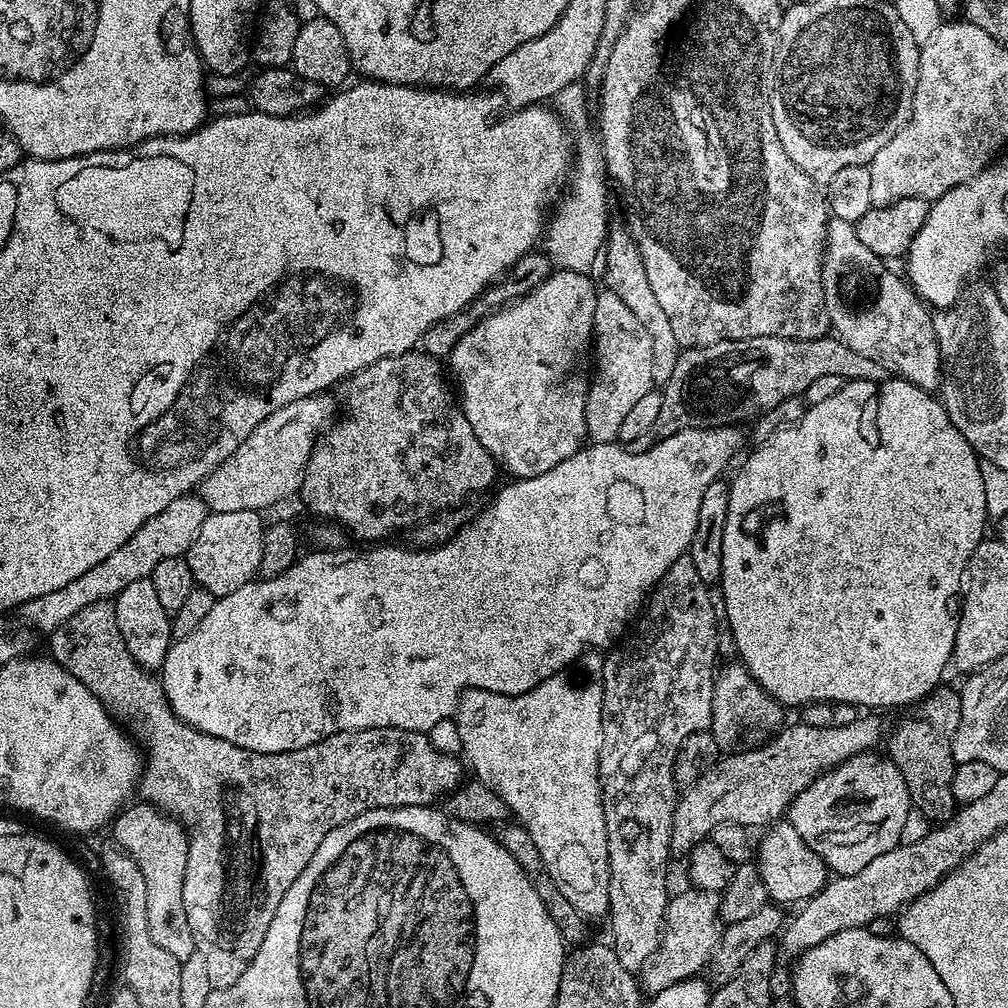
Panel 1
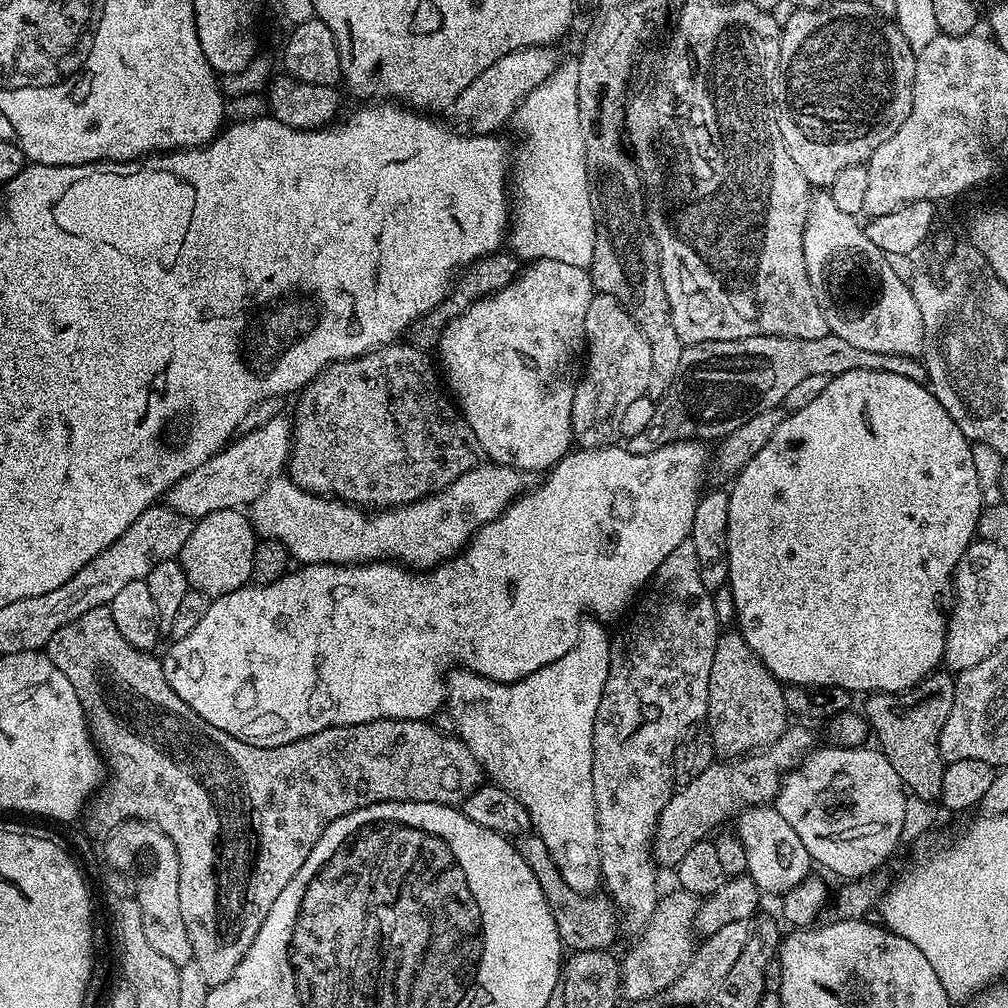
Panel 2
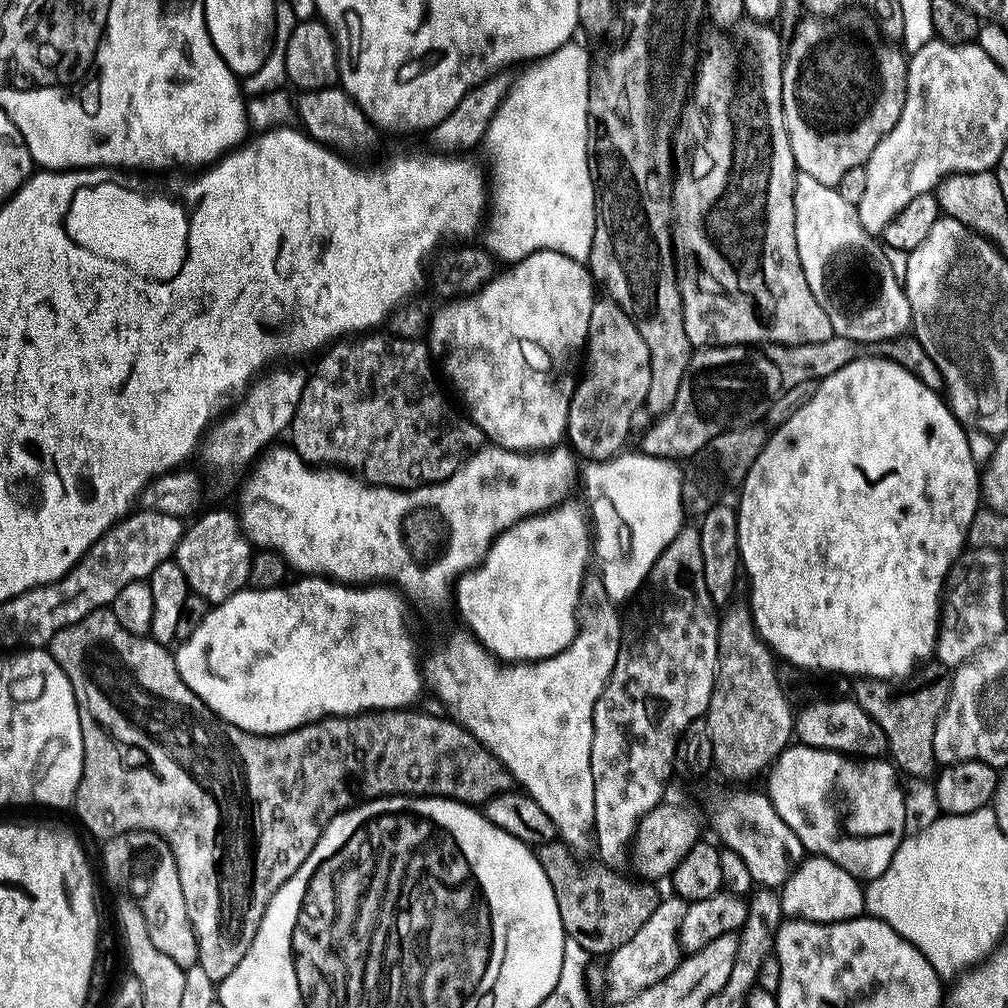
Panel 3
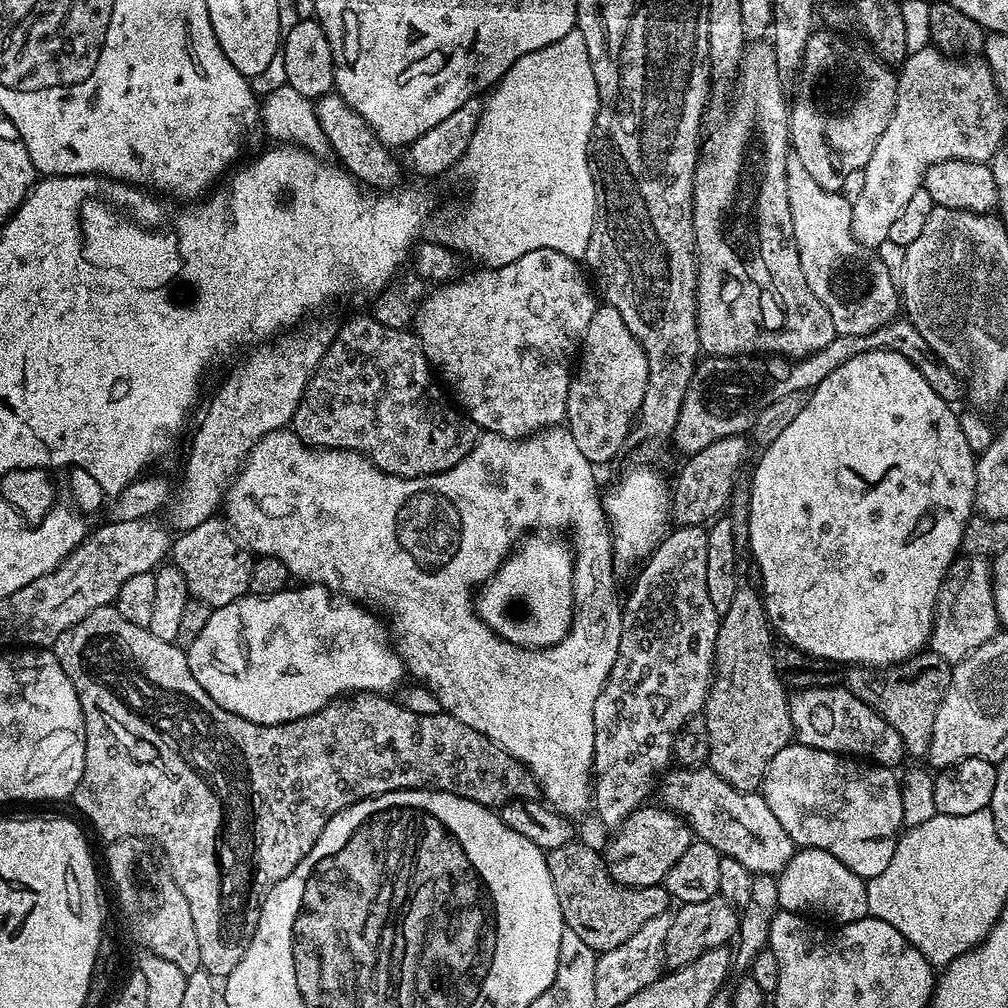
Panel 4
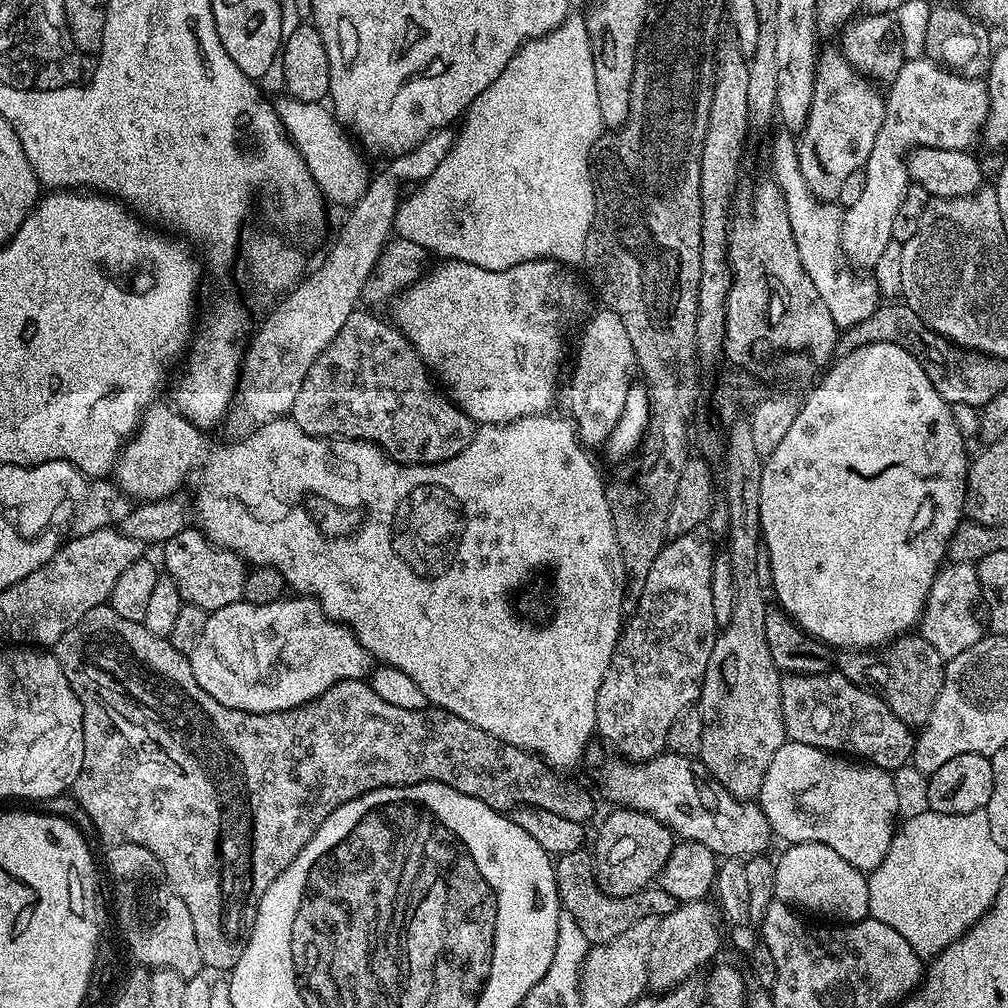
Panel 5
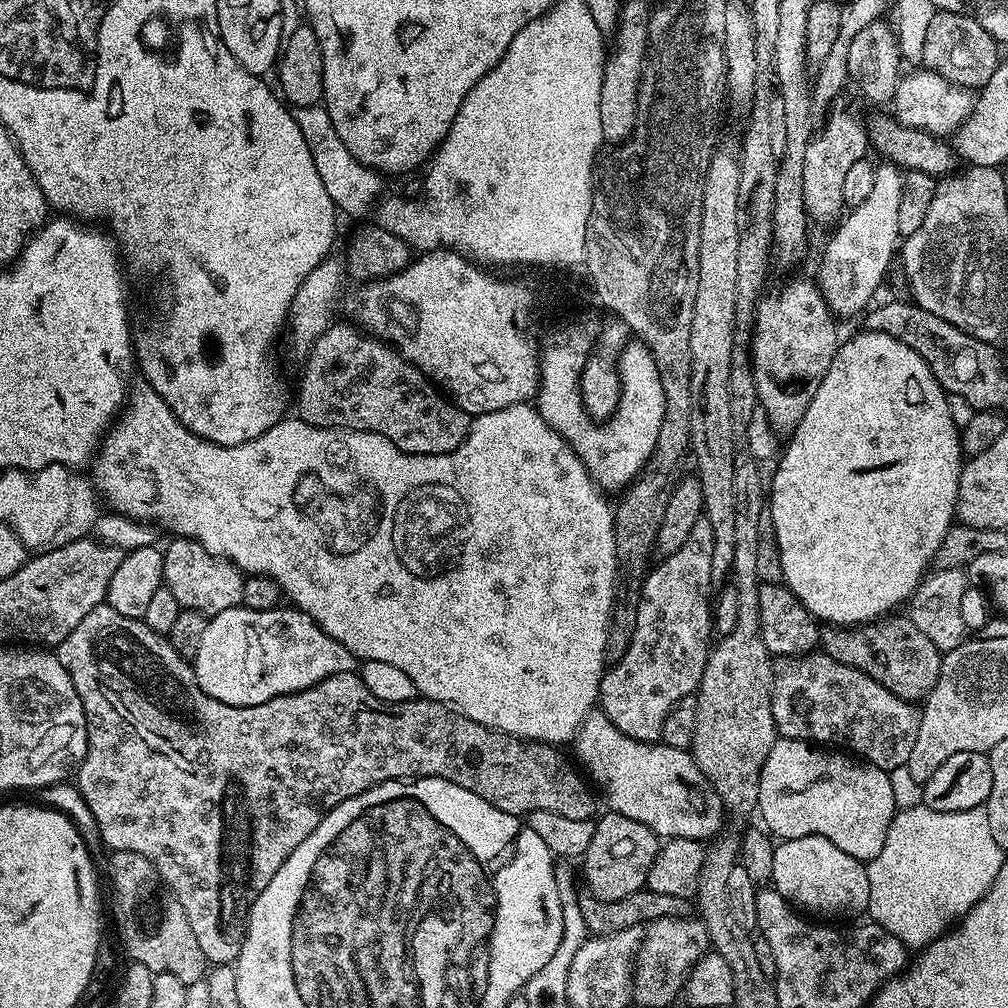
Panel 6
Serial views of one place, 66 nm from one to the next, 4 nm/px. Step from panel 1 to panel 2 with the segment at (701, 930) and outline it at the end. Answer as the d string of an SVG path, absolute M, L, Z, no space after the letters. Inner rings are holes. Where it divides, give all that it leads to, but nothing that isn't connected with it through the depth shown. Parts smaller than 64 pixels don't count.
M683 890L661 895L647 927L636 945L620 960L620 985L625 1001L650 1000L667 993L668 987L686 970L698 948L696 915L701 897Z

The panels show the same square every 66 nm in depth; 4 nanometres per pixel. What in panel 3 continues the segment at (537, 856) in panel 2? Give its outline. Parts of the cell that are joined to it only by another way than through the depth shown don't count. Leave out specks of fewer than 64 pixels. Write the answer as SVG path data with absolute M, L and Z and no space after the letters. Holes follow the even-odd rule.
M559 839L541 843L538 855L542 870L546 870L546 878L550 878L550 886L554 886L554 898L558 898L558 910L562 914L566 936L577 941L593 957L607 957L609 952L618 950L622 942L630 942L630 938L642 930L642 922L654 914L661 902L661 893L656 893L651 883L644 882L639 885L641 888L635 888L615 876L612 873L615 871L603 863L595 862L589 868L568 864L570 849Z

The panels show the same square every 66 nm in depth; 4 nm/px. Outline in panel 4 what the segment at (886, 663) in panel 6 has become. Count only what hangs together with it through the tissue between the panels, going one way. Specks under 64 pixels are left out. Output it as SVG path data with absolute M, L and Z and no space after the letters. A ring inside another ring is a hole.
M921 650L901 664L893 664L887 669L884 680L875 676L868 666L852 666L846 672L846 686L862 702L866 702L898 734L909 757L927 757L930 738L934 734L934 718L938 706L950 686L953 665L948 664L937 652Z

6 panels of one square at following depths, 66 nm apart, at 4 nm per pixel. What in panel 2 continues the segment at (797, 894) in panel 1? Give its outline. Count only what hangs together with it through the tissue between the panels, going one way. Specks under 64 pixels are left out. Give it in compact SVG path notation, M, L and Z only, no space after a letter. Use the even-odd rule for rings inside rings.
M775 806L748 808L735 817L734 835L746 846L747 875L760 887L761 893L777 892L783 894L808 879L814 865L802 838L794 834L790 822L782 818Z

